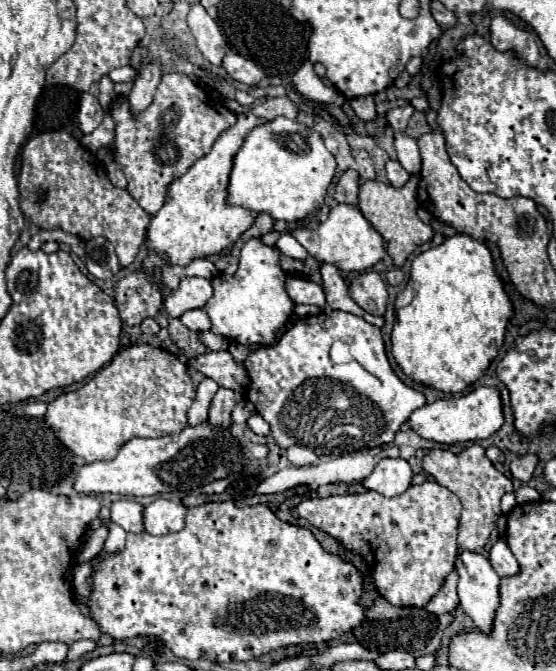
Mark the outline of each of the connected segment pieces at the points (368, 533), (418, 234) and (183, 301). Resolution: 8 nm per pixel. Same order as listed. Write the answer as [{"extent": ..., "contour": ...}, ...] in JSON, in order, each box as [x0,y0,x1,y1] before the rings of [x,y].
[{"extent":[294,480,462,608],"contour":[[[434,480],[410,486],[398,498],[388,499],[369,490],[362,494],[310,498],[300,502],[294,512],[336,538],[346,550],[360,554],[372,572],[380,596],[394,606],[422,608],[454,570],[462,504],[456,494]]]},{"extent":[358,174,432,268],"contour":[[[412,174],[410,180],[402,186],[402,188],[394,188],[390,184],[378,182],[378,180],[368,180],[360,186],[360,194],[358,194],[358,208],[364,214],[364,218],[382,234],[384,242],[386,242],[386,252],[390,254],[390,258],[394,260],[394,264],[398,268],[404,266],[406,258],[424,242],[432,240],[432,226],[424,224],[418,216],[418,202],[416,202],[416,188],[418,188],[418,174]]]},{"extent":[164,278,212,318],"contour":[[[184,278],[180,288],[172,292],[164,308],[172,318],[180,318],[184,312],[194,308],[204,308],[204,304],[212,298],[212,284],[206,278]]]}]

